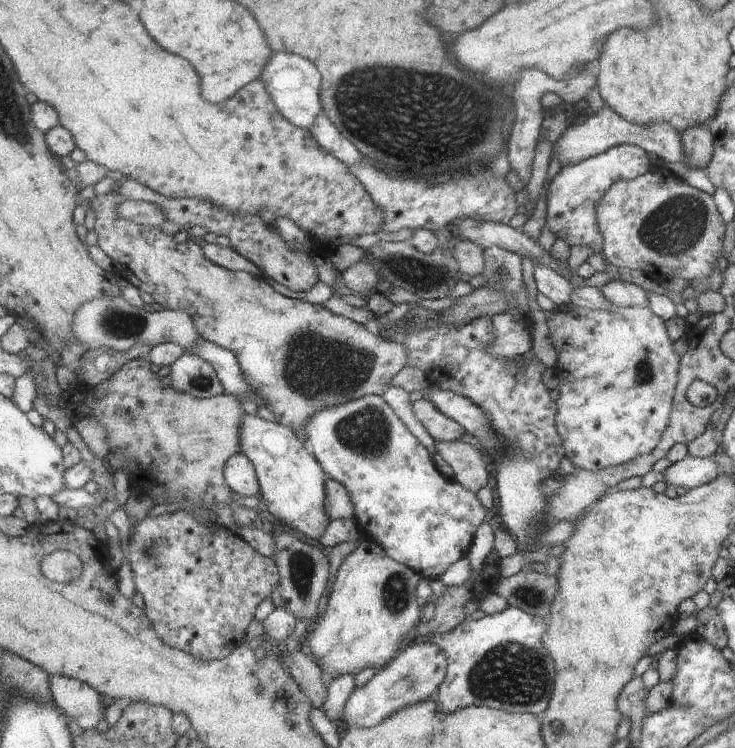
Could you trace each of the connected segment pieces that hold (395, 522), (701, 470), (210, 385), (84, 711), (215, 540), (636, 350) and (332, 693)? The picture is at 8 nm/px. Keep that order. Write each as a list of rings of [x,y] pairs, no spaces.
[[[363,396],[317,412],[305,426],[307,448],[314,453],[331,480],[341,482],[351,496],[354,517],[363,536],[371,538],[393,560],[415,569],[425,579],[441,578],[455,562],[467,556],[473,536],[483,524],[483,504],[469,488],[439,472],[427,447],[382,396]]]
[[[686,454],[681,460],[675,461],[659,473],[666,487],[679,486],[689,490],[705,482],[711,482],[719,473],[719,465],[713,457],[693,458]]]
[[[185,352],[170,369],[167,380],[181,392],[187,392],[199,399],[228,394],[215,367],[199,356],[191,356]]]
[[[51,675],[49,690],[58,706],[75,718],[83,732],[99,730],[105,718],[98,690],[71,676]]]
[[[185,509],[164,515],[147,516],[137,521],[134,525],[130,525],[127,559],[132,569],[132,574],[134,575],[135,589],[141,594],[142,600],[144,601],[145,614],[147,614],[147,618],[153,622],[155,632],[158,632],[159,638],[161,638],[165,644],[169,644],[171,648],[183,650],[183,652],[187,652],[187,654],[191,654],[193,658],[203,660],[203,662],[223,660],[223,658],[231,656],[231,653],[235,652],[237,647],[245,642],[245,634],[247,634],[247,628],[251,626],[251,622],[253,622],[253,618],[255,618],[257,606],[266,598],[271,598],[273,590],[278,589],[280,586],[280,570],[276,562],[273,562],[273,560],[267,558],[267,556],[263,556],[263,554],[257,552],[255,548],[251,548],[241,536],[231,532],[228,527],[219,526],[219,524],[216,524],[215,527],[212,527],[212,525],[205,526],[203,522],[199,522],[199,520],[195,518],[193,513]]]
[[[570,307],[567,312],[555,308],[545,312],[547,334],[555,352],[553,375],[557,377],[559,391],[553,423],[561,441],[564,457],[587,472],[619,466],[649,454],[667,426],[667,416],[675,386],[679,356],[665,331],[663,320],[647,307],[613,307],[589,310]]]
[[[341,674],[337,678],[332,679],[329,685],[329,694],[327,694],[327,702],[323,706],[325,714],[331,722],[339,724],[343,710],[351,698],[351,694],[355,692],[357,684],[355,684],[358,676],[355,674]]]

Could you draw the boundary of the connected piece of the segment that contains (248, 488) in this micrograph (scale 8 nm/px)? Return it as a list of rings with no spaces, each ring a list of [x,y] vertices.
[[[236,454],[227,461],[225,476],[229,486],[237,495],[262,496],[255,464],[245,454]]]

